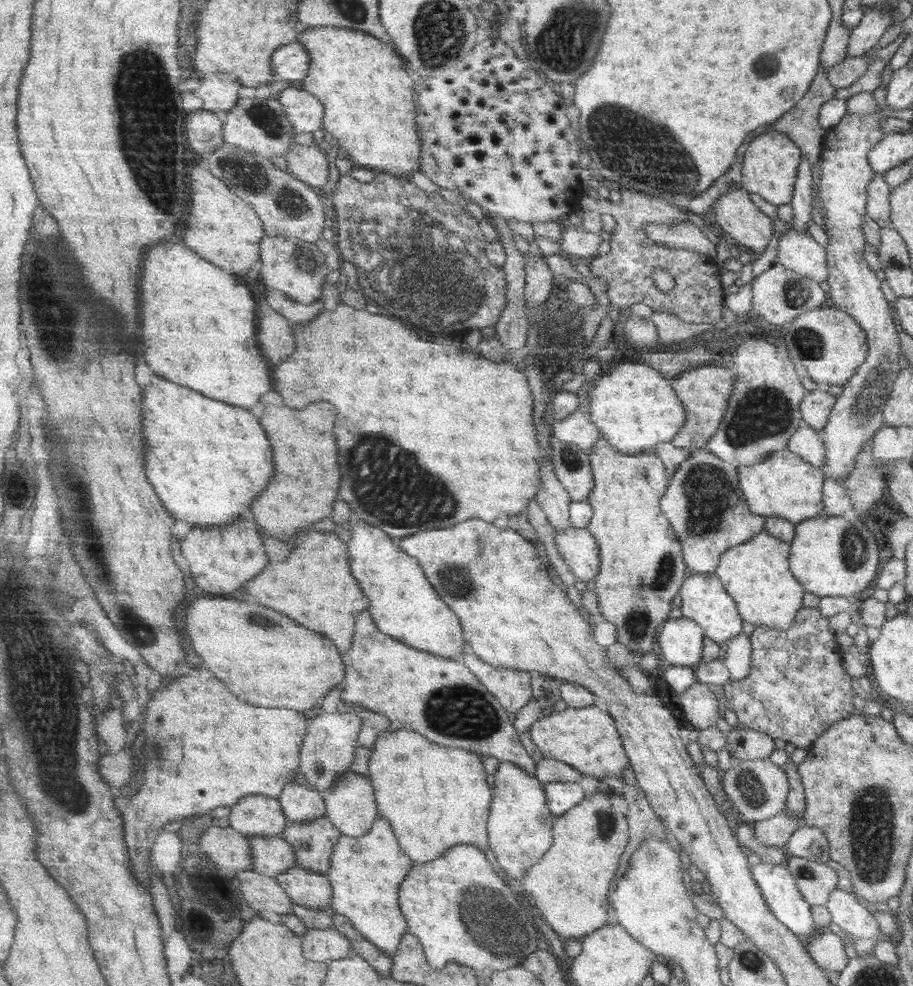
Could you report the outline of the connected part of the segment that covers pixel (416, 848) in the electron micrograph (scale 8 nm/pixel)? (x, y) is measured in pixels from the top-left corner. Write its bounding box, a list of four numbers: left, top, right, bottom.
[369,729,494,862]

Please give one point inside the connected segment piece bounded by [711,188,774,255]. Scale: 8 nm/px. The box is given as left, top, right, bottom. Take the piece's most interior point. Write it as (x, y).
(735, 212)

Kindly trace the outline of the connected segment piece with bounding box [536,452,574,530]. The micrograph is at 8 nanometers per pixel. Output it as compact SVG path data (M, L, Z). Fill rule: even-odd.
M545 452L541 463L543 485L536 500L546 512L549 522L554 526L555 530L568 530L573 526L571 504L574 500L570 491L557 475L555 463L546 457Z

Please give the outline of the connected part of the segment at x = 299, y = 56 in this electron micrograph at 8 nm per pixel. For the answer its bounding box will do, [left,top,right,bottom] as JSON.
[273,42,311,82]

